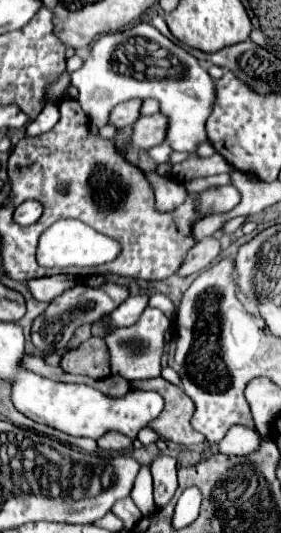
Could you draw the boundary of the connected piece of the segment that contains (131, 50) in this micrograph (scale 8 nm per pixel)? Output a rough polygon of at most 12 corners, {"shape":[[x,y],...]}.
{"shape":[[139,23],[95,41],[71,73],[97,127],[151,97],[173,151],[209,141],[215,83]]}

